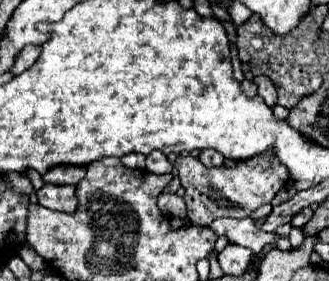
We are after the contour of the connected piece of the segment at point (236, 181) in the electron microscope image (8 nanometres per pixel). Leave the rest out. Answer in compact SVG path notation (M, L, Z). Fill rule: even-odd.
M186 154L176 158L176 172L186 188L184 200L188 206L188 218L192 224L206 226L216 218L246 218L256 208L266 202L272 202L276 192L288 184L290 174L286 166L280 166L272 154L260 154L260 158L248 158L244 162L236 162L234 166L204 166L198 158Z

